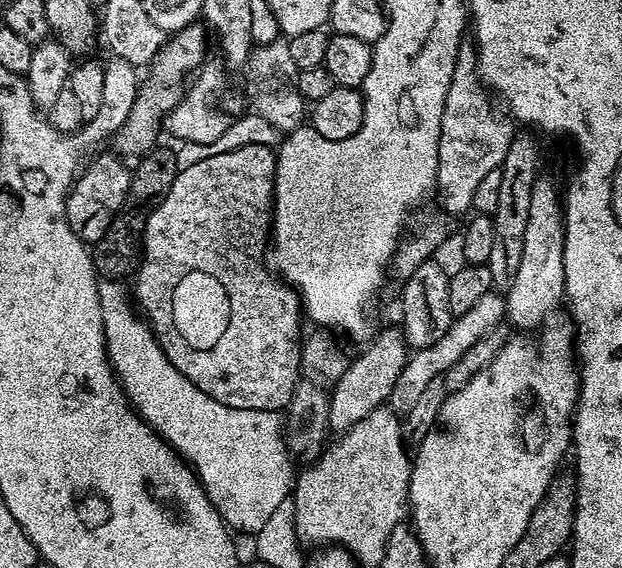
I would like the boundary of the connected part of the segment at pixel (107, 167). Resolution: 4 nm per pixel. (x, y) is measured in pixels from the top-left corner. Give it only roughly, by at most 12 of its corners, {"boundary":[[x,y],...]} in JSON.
{"boundary":[[101,155],[74,178],[67,221],[87,245],[131,191],[124,158]]}

